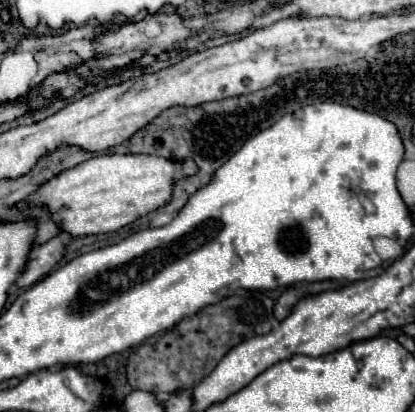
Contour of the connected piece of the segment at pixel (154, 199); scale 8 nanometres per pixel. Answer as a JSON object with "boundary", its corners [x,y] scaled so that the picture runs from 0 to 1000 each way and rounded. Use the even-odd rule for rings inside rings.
{"boundary":[[[234,376],[142,420],[89,468],[70,473],[60,493],[108,493],[128,532],[147,541],[147,556],[176,575],[267,566],[402,498],[427,425],[470,425],[470,396],[460,396],[460,386],[427,391],[383,376]]]}

